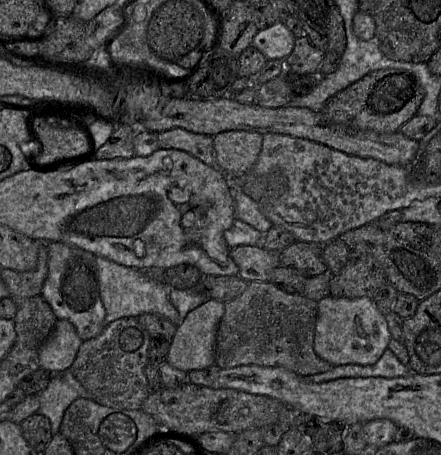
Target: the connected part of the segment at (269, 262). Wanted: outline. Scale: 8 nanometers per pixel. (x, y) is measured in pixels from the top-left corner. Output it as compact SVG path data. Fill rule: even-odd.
M260 244L254 246L237 246L230 249L230 256L239 268L238 275L248 283L268 281L270 273L280 265L277 253L266 250Z

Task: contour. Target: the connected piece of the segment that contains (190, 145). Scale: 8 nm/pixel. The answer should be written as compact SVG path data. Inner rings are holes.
M181 128L160 132L158 136L160 149L176 149L187 152L216 171L225 174L217 163L213 136L197 134Z

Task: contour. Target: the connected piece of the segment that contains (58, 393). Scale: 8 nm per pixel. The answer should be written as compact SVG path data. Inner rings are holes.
M53 374L47 387L39 393L40 407L37 413L50 421L52 436L60 433L64 412L77 398L78 393L60 374Z

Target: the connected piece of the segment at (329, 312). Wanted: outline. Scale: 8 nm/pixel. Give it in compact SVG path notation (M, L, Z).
M328 295L318 302L314 350L334 367L345 364L373 365L387 349L391 339L386 317L372 298L337 298Z

